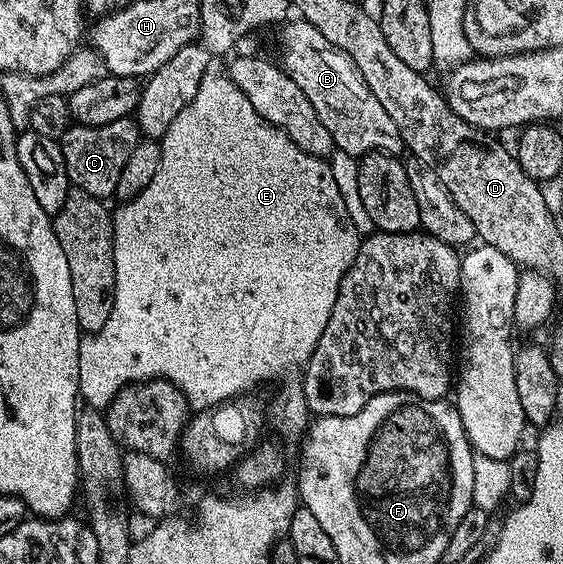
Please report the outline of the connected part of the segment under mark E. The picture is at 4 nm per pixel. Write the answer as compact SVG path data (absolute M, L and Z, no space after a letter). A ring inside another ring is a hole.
M210 70L205 73L204 78L199 82L199 88L195 90L195 96L191 98L191 102L187 106L183 106L183 110L179 110L177 123L169 127L164 139L160 141L160 145L161 161L159 162L159 170L155 170L155 178L151 178L151 184L135 198L124 201L120 205L121 209L118 212L114 211L112 213L115 298L111 306L111 318L107 318L107 322L103 322L103 330L82 335L81 345L79 346L79 382L77 387L80 399L90 408L98 410L108 408L110 402L116 398L123 385L140 384L143 380L170 380L189 399L189 403L194 409L214 408L216 404L223 404L227 400L234 400L237 396L252 393L256 384L265 384L268 380L277 380L284 372L289 372L292 368L298 367L297 369L300 369L309 363L311 354L327 326L327 318L331 318L331 310L335 306L335 298L337 297L343 274L347 274L347 270L355 262L363 239L355 226L355 222L351 222L351 214L347 214L347 202L343 202L343 194L339 190L339 185L335 183L335 174L331 174L328 159L312 156L303 150L299 150L299 146L295 146L295 142L291 142L289 136L274 128L273 125L268 124L251 106L251 102L247 100L247 94L243 94L243 90L239 90L239 86L235 86L235 82L230 80L228 75L221 73L220 76L216 70Z

